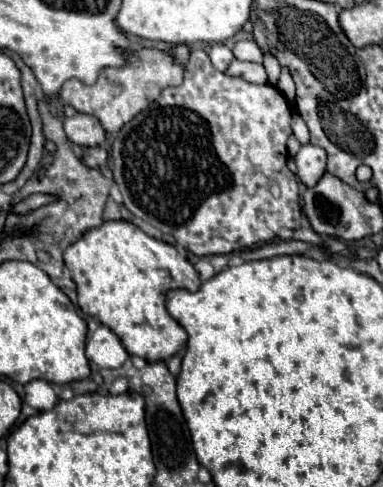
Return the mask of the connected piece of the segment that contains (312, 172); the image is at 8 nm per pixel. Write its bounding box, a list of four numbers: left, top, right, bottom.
[295,144,325,186]

